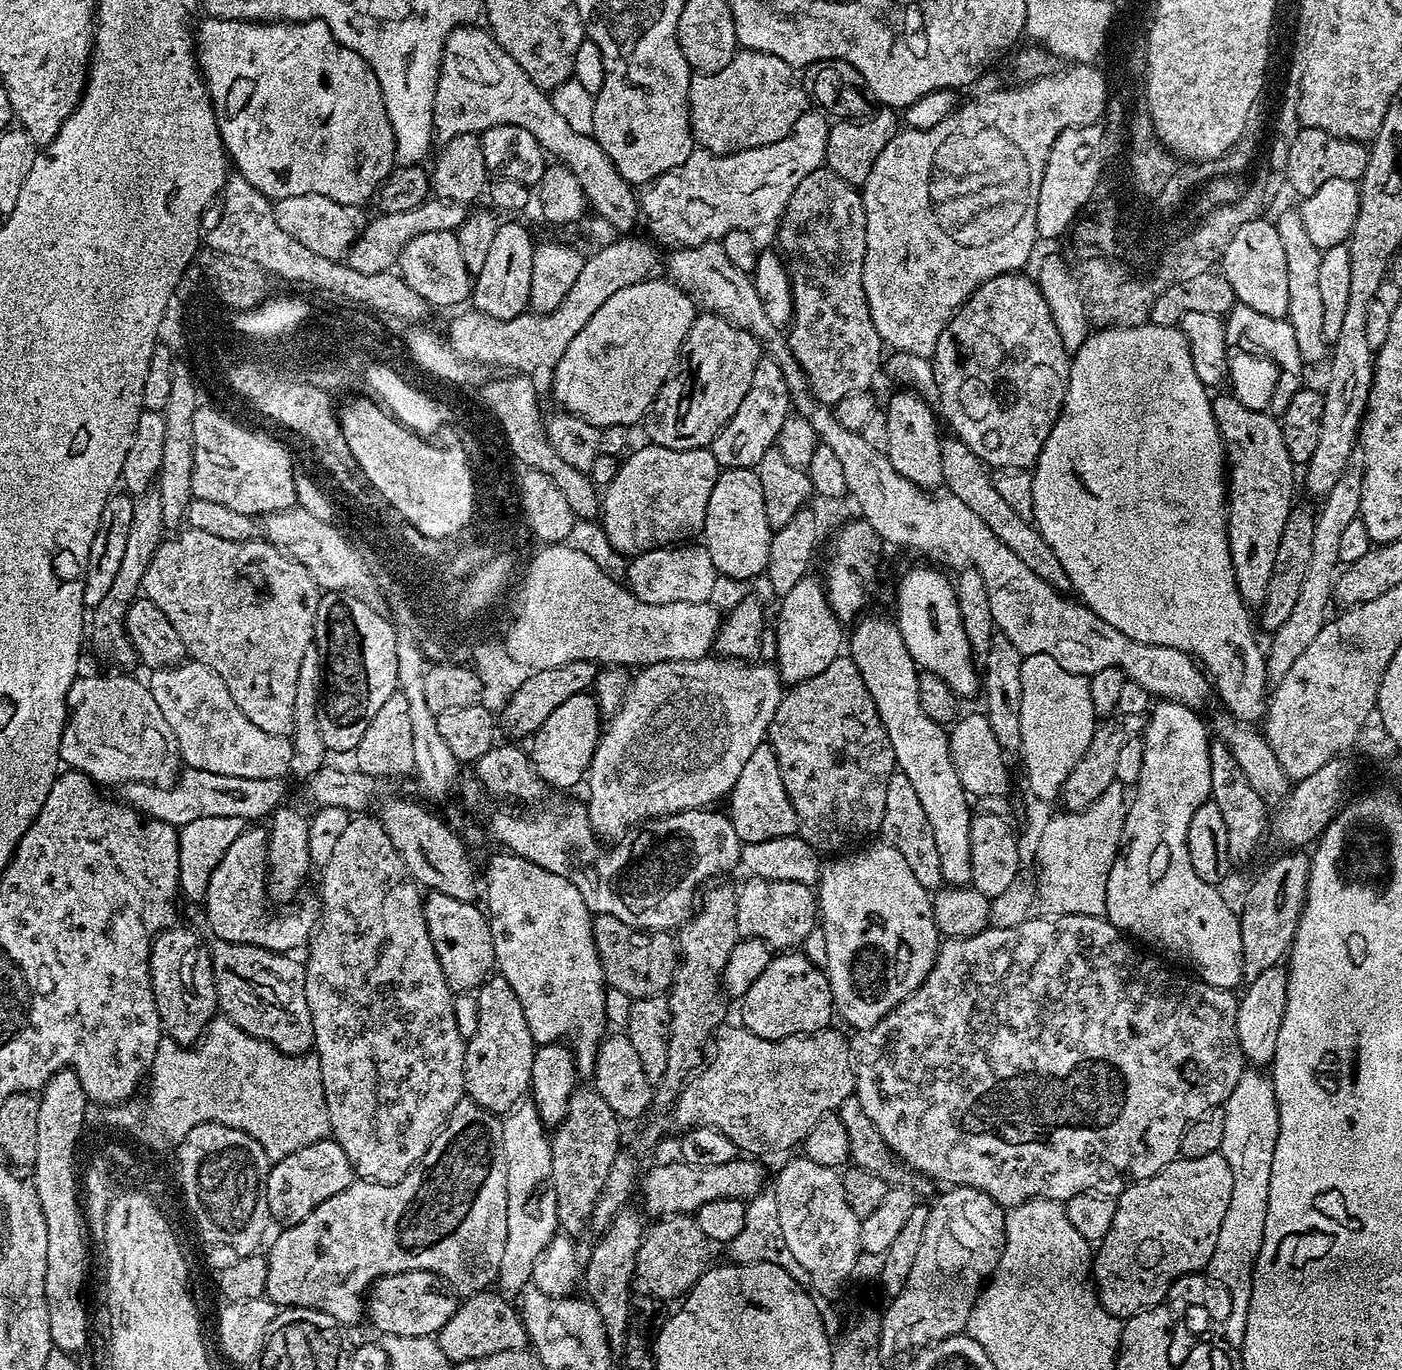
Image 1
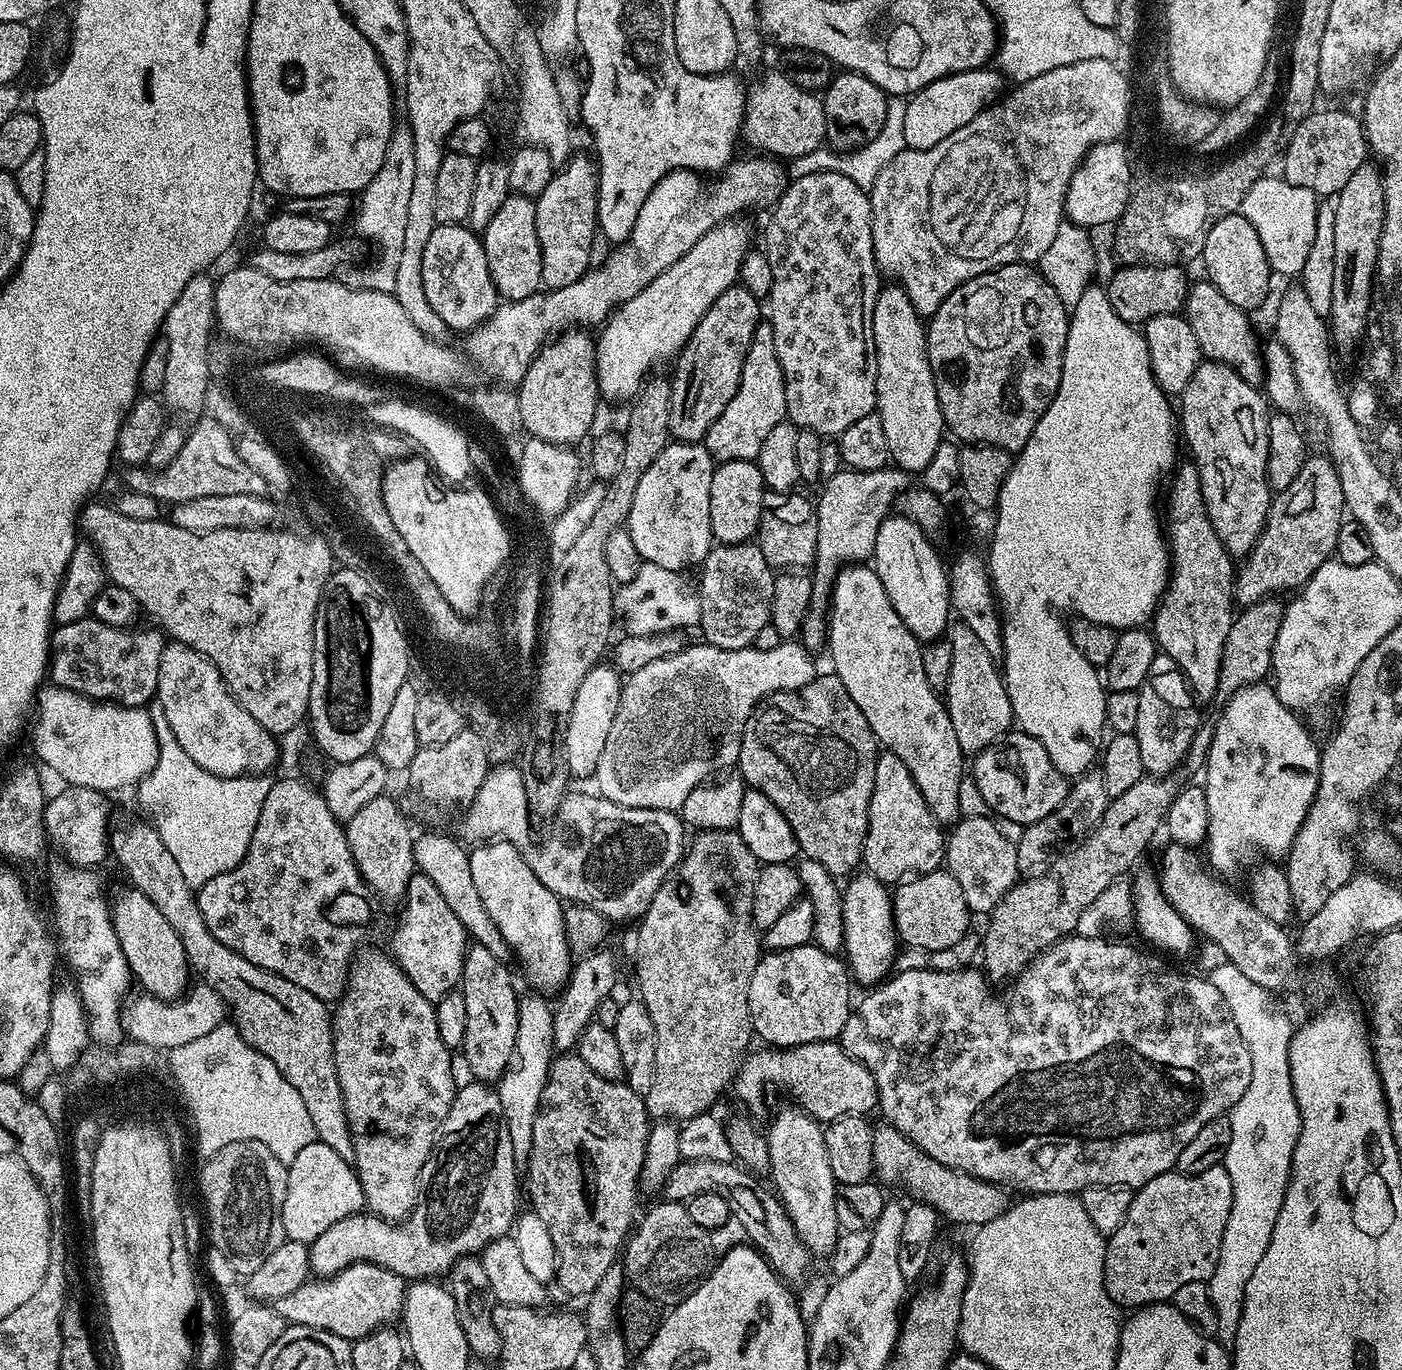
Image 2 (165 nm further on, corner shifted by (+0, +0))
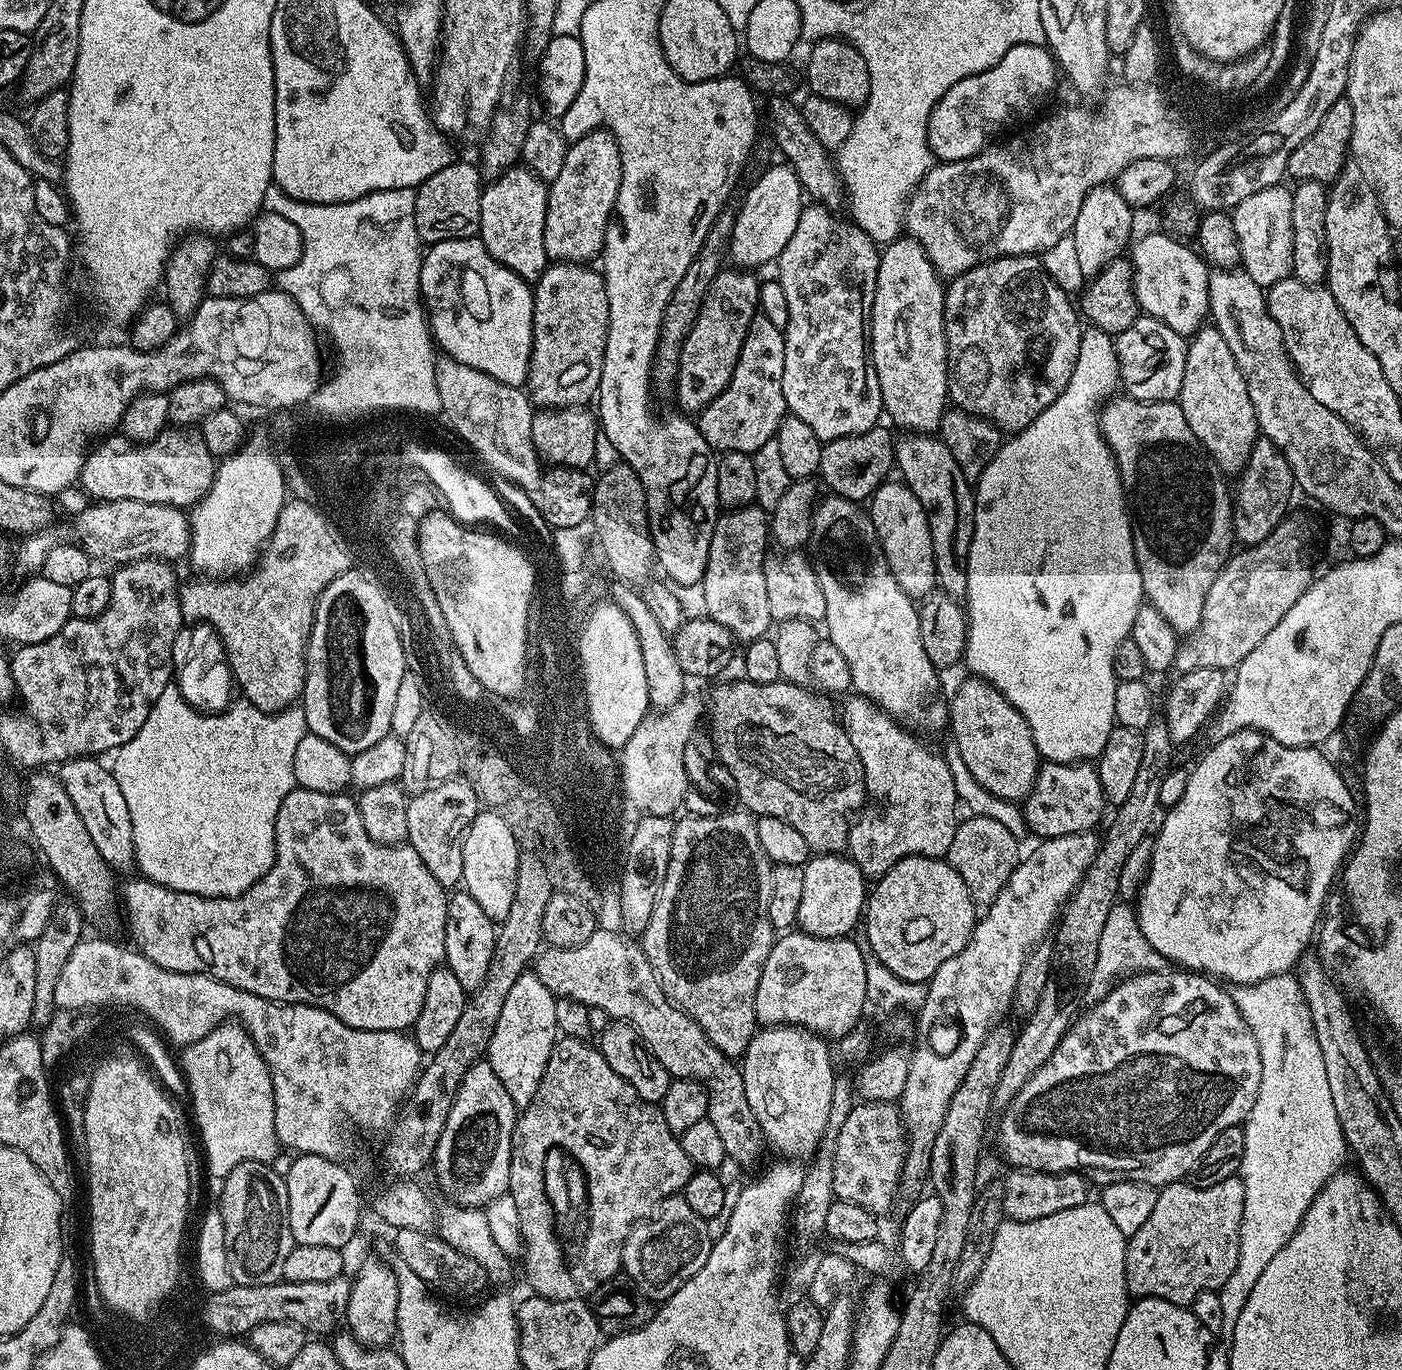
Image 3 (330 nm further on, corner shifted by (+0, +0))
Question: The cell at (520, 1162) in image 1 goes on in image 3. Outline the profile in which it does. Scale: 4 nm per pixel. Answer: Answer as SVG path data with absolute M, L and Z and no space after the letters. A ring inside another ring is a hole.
M532 970L521 971L514 986L503 996L505 1001L489 1038L486 1059L494 1074L498 1074L498 1082L506 1086L506 1094L510 1094L517 1109L523 1110L534 1098L538 1082L542 1082L542 1070L546 1070L546 1062L558 1039L557 997L553 989L543 984Z

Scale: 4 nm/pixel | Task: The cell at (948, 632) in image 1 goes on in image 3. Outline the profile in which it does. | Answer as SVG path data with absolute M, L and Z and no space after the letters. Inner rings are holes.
M892 483L881 484L870 497L872 529L879 535L886 562L894 578L898 578L898 586L902 586L902 590L906 590L906 594L912 597L913 601L920 602L931 597L938 588L928 514L906 483Z

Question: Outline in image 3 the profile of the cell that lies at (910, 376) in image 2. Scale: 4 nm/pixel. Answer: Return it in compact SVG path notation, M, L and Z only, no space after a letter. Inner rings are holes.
M907 234L901 235L900 239L893 240L881 251L880 265L878 266L878 278L876 279L876 289L874 290L874 306L872 307L872 339L870 341L870 355L872 365L878 370L878 386L882 394L884 412L897 424L912 434L932 434L940 427L940 420L944 417L946 409L949 407L948 398L948 343L946 342L946 326L944 325L944 293L946 291L945 281L939 272L932 265L926 250L915 238Z

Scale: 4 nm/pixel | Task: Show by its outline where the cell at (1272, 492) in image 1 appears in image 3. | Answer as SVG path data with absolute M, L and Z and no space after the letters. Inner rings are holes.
M1215 326L1201 327L1196 335L1188 340L1186 374L1178 403L1182 414L1186 414L1186 422L1190 426L1190 430L1194 430L1201 446L1207 450L1208 455L1211 456L1225 477L1232 478L1232 475L1235 477L1249 467L1250 461L1248 459L1251 458L1252 447L1256 444L1256 438L1258 439L1254 406L1242 371L1238 370L1238 365L1234 362L1229 346L1226 346L1225 339L1222 338L1222 334Z

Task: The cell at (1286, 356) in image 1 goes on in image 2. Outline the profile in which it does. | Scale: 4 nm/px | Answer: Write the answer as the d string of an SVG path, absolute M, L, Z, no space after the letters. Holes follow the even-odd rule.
M1208 280L1189 287L1185 304L1186 319L1198 338L1201 353L1210 360L1230 365L1244 381L1257 385L1260 380L1262 350L1252 332L1247 313L1234 306Z

